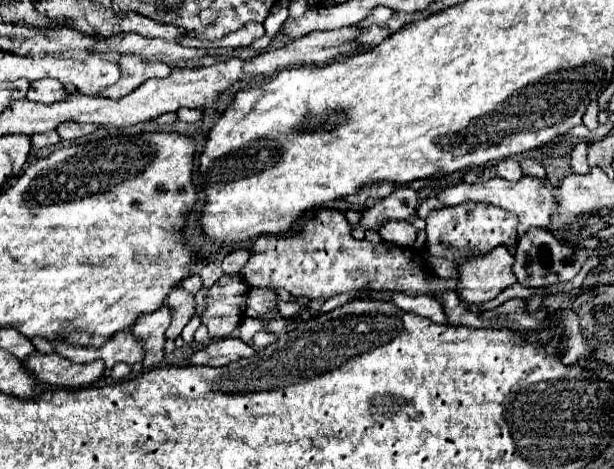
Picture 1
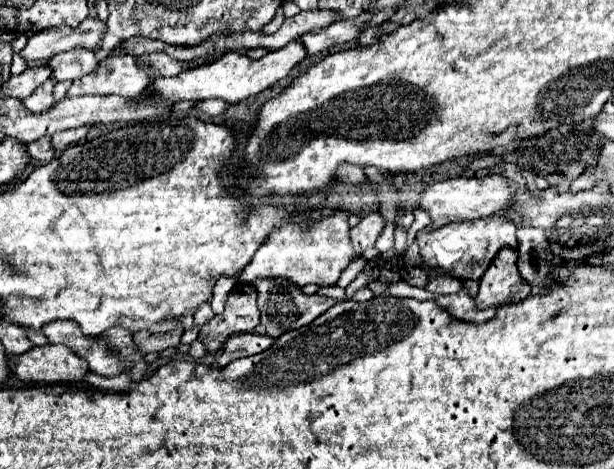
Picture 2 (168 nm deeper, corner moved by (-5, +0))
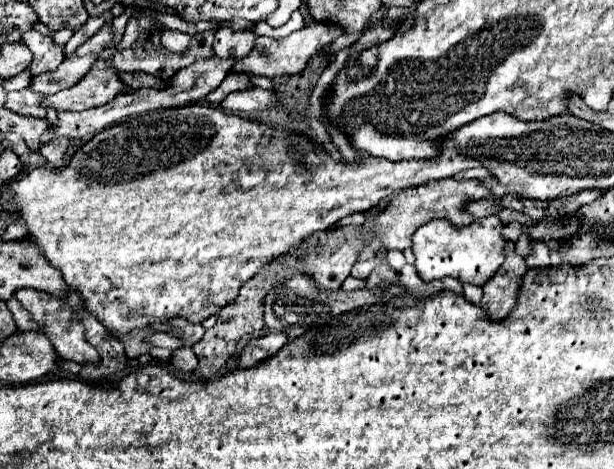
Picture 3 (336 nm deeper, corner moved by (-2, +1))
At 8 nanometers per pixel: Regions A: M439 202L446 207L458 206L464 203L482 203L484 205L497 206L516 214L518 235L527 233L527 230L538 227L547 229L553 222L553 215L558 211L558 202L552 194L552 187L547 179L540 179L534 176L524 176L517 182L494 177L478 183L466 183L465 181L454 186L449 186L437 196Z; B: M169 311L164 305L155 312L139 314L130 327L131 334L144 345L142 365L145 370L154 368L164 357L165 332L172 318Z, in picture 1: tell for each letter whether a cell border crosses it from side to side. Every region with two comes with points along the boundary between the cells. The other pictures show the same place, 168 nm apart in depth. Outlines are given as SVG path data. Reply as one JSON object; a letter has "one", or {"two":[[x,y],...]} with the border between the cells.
{"A":"one","B":"one"}

